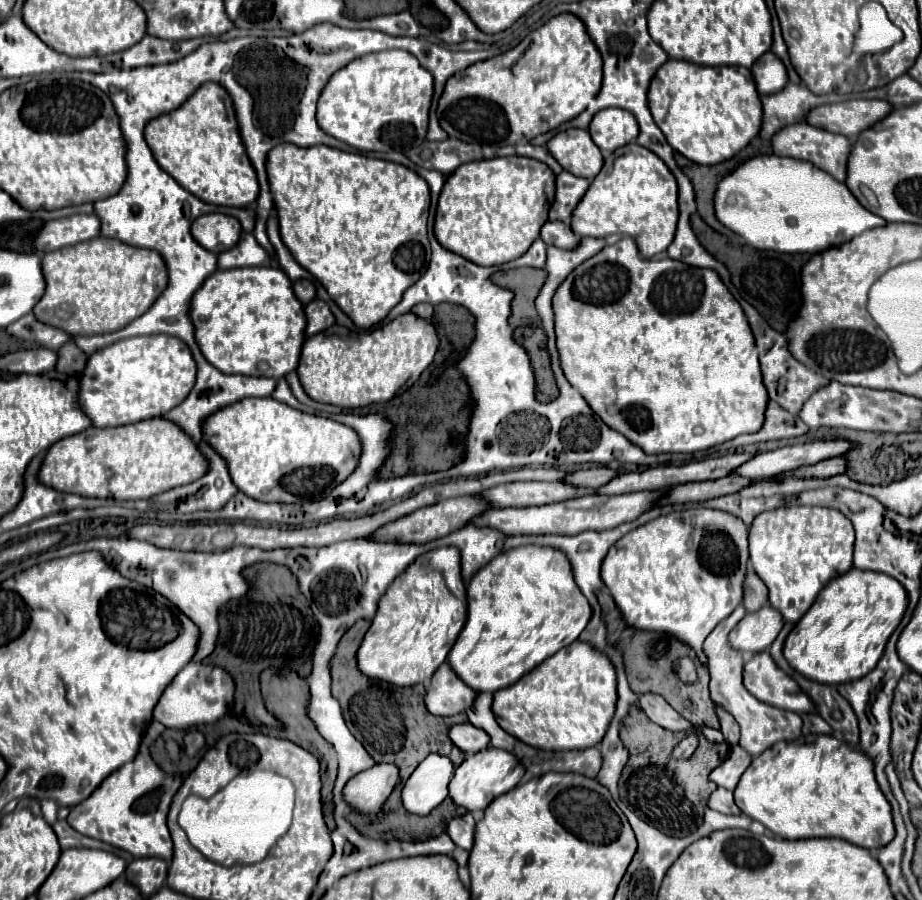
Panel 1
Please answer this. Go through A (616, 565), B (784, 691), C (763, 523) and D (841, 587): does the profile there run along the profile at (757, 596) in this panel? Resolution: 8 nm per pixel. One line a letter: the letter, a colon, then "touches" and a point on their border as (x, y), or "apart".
A: touches (744, 583)
B: apart
C: touches (762, 581)
D: apart

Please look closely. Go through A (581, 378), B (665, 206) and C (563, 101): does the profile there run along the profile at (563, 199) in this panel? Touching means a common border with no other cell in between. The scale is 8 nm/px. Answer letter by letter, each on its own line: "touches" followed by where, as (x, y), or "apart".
A: apart
B: touches (579, 202)
C: apart

